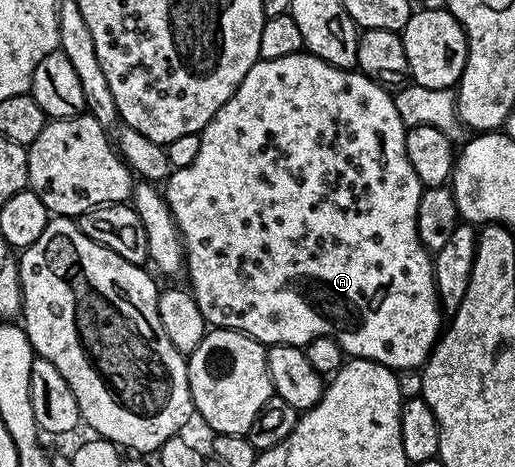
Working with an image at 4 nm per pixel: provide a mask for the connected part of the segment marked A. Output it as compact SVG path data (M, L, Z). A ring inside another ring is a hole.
M310 53L260 59L245 73L233 97L203 126L197 157L184 168L174 168L165 181L165 198L183 238L185 276L191 282L189 290L197 301L197 309L201 309L212 328L240 331L264 345L288 343L301 348L317 337L333 337L341 345L344 356L377 361L396 373L419 369L426 363L444 330L445 315L435 292L432 256L423 248L417 233L417 205L424 186L417 173L413 173L413 165L409 165L405 153L407 128L398 116L394 99L392 92L374 83L362 71L334 67Z

